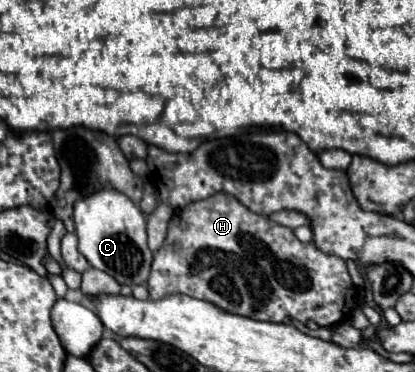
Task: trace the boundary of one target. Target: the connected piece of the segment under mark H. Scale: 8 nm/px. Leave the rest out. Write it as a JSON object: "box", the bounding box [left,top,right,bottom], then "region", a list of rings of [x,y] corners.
{"box":[147,192,355,326],"region":[[[219,192],[207,200],[187,204],[171,218],[167,238],[155,254],[147,288],[153,300],[169,296],[173,292],[183,292],[193,298],[209,300],[227,312],[263,322],[299,320],[305,324],[307,320],[315,320],[319,326],[331,326],[343,322],[349,316],[349,304],[351,308],[355,304],[355,290],[347,286],[349,282],[351,278],[345,260],[335,254],[321,252],[319,248],[315,248],[313,242],[299,242],[291,228],[275,224],[269,216],[255,214],[239,204],[235,196]]]}

